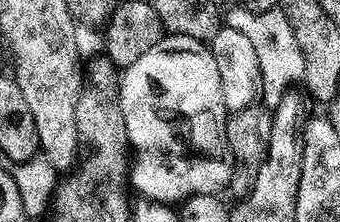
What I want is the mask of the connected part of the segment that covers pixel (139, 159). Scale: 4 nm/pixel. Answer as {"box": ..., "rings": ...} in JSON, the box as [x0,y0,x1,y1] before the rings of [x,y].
{"box":[115,34,233,203],"rings":[[[166,34],[158,46],[153,47],[147,53],[143,53],[143,57],[139,57],[139,61],[135,61],[131,66],[124,68],[122,75],[125,76],[121,79],[121,92],[116,92],[115,98],[118,107],[121,108],[121,116],[125,122],[124,138],[131,149],[133,146],[131,175],[133,171],[133,187],[138,191],[136,194],[158,202],[173,203],[190,199],[193,195],[211,195],[220,192],[220,187],[224,188],[228,184],[229,175],[233,171],[233,158],[227,145],[227,129],[225,128],[227,112],[219,85],[218,70],[215,69],[212,54],[207,50],[206,44],[202,40],[192,39],[186,35]]]}

